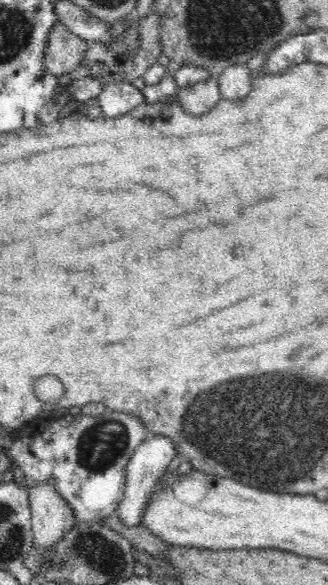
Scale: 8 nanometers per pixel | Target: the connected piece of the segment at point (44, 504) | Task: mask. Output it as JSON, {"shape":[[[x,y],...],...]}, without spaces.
{"shape":[[[52,482],[33,486],[28,495],[32,514],[32,546],[51,548],[75,526],[74,512],[54,489]]]}

